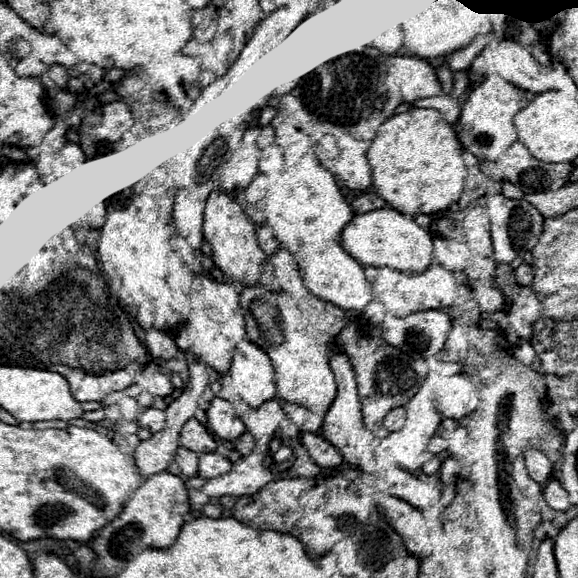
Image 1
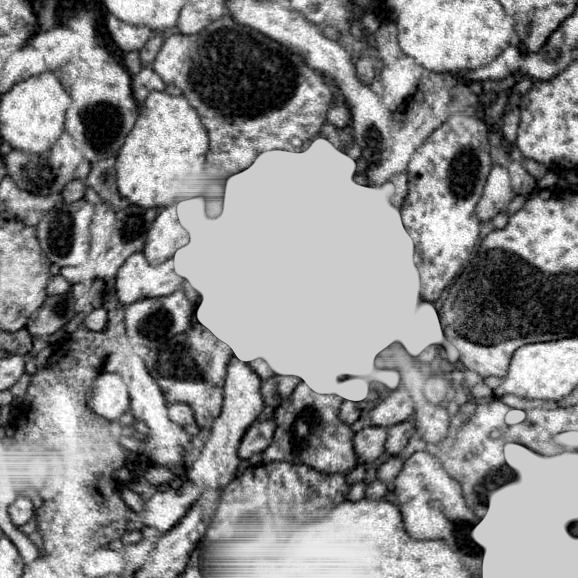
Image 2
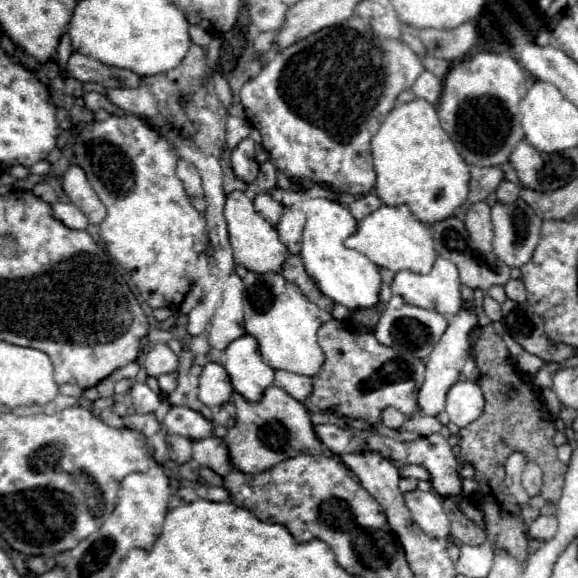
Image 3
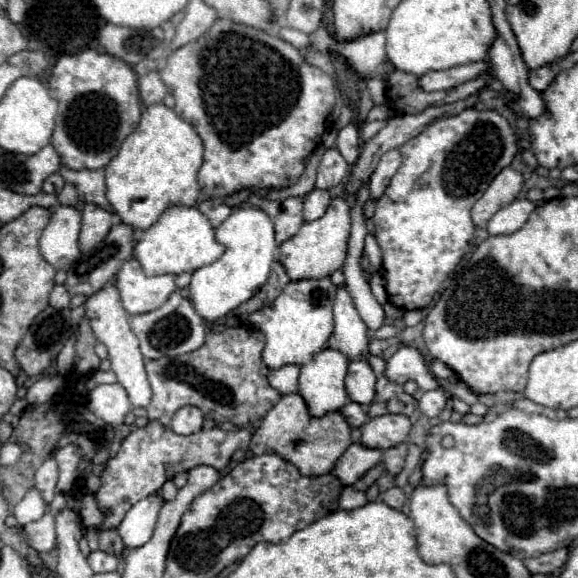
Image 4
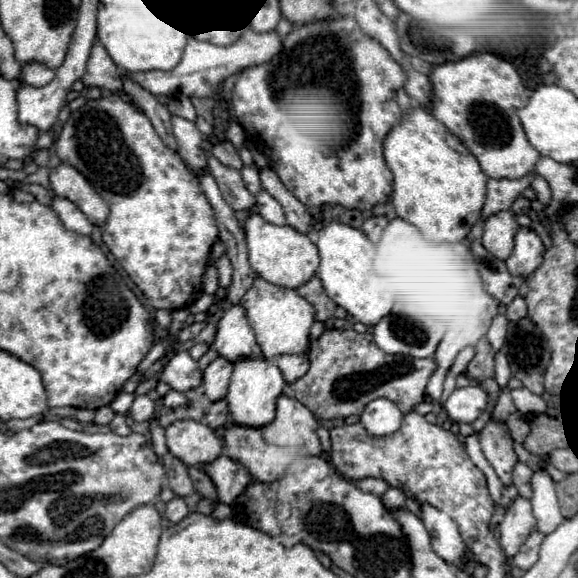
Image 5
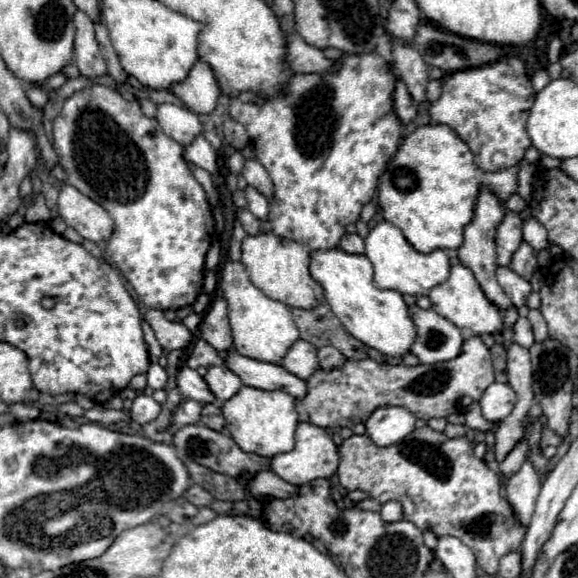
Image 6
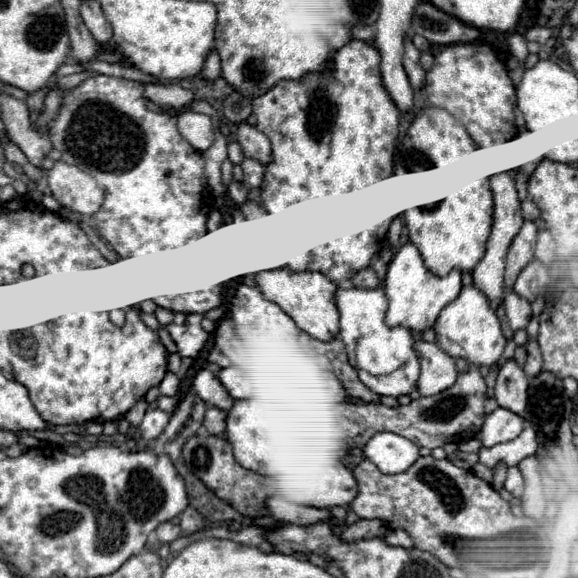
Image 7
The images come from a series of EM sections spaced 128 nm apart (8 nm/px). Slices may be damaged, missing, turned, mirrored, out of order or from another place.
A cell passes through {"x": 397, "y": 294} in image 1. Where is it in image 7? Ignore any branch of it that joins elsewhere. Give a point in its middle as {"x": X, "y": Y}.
{"x": 467, "y": 326}

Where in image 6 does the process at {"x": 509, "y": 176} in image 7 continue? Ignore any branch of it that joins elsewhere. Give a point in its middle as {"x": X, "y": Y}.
{"x": 480, "y": 253}

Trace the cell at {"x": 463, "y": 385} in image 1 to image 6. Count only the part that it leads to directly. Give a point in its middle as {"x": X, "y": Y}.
{"x": 498, "y": 404}

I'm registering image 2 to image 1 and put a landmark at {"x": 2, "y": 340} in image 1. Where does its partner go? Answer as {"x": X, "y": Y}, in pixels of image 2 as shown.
{"x": 571, "y": 309}

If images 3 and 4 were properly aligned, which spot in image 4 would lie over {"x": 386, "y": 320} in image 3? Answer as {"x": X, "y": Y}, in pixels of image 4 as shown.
{"x": 191, "y": 320}

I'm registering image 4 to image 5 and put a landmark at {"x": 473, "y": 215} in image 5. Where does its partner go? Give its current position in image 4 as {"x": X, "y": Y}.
{"x": 115, "y": 209}

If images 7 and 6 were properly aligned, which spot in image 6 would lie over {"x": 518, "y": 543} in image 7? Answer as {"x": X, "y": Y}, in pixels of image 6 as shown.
{"x": 502, "y": 521}

